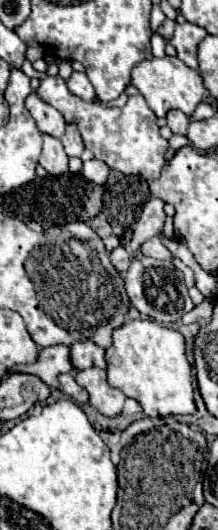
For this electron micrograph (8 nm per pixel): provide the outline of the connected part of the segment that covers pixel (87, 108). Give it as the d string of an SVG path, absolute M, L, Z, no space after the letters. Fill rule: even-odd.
M47 75L45 79L41 79L41 85L35 93L45 103L59 109L65 115L67 123L77 121L85 147L97 159L105 161L111 169L117 169L123 175L141 175L147 183L151 183L159 177L159 173L165 165L163 155L165 155L169 143L161 137L159 127L155 123L157 117L147 107L145 99L141 95L129 97L123 107L103 107L99 103L87 103L87 101L79 99L77 95L73 95L59 75L57 77Z

